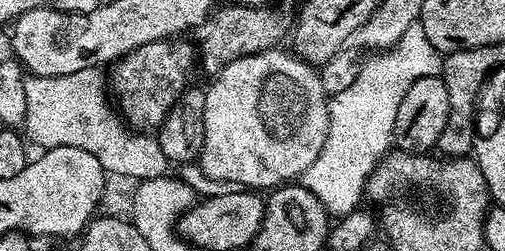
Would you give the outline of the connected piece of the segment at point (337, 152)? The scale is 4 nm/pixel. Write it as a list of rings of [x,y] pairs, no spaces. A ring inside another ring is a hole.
[[[420,23],[409,25],[393,45],[374,51],[358,66],[356,79],[344,91],[329,98],[330,122],[326,142],[310,167],[301,174],[301,184],[320,199],[331,218],[341,219],[363,204],[366,178],[391,150],[396,111],[416,79],[441,77],[443,54],[424,35]]]

